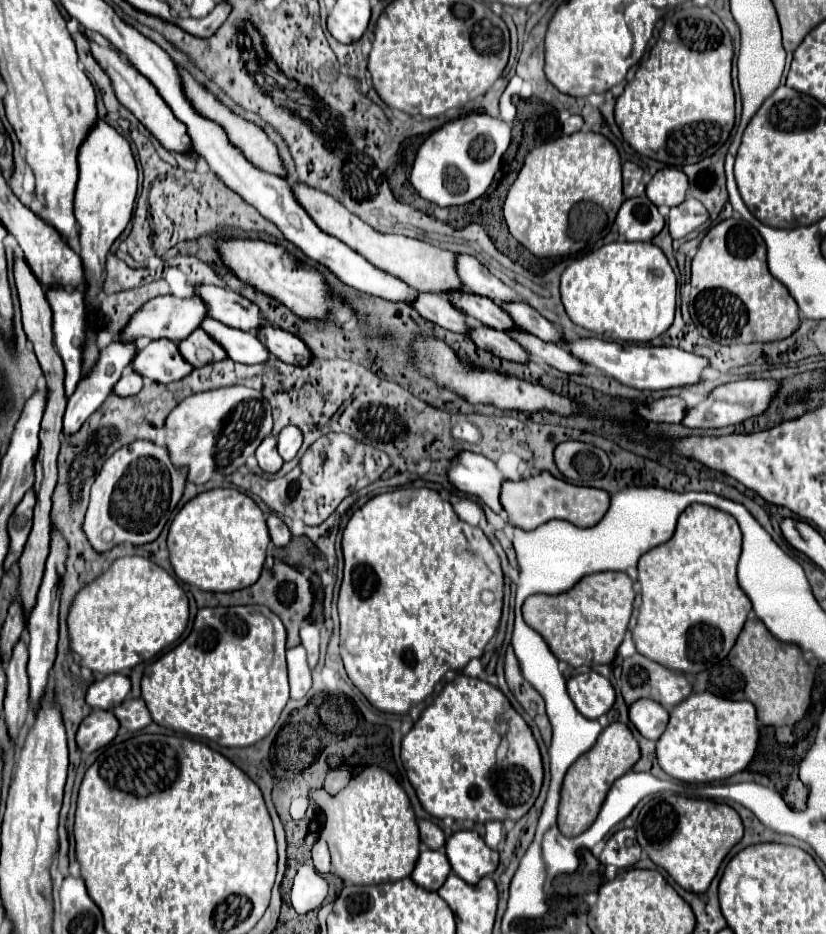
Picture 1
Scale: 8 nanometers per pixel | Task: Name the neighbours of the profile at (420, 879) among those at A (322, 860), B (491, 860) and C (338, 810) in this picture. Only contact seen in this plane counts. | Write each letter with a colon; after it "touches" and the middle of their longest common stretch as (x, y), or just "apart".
A: apart
B: touches (447, 859)
C: touches (415, 861)

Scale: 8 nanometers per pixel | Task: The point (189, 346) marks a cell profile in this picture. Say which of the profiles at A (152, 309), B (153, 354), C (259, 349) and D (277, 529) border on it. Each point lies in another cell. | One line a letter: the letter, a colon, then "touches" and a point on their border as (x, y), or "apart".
A: touches (189, 334)
B: touches (183, 357)
C: touches (215, 341)
D: apart

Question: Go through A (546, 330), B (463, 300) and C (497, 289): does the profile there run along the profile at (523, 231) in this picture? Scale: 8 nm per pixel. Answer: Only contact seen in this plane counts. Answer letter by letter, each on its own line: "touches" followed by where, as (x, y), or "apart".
A: apart
B: apart
C: apart

